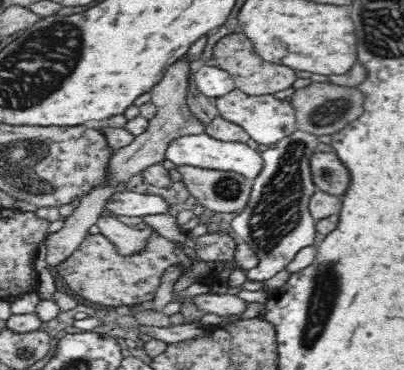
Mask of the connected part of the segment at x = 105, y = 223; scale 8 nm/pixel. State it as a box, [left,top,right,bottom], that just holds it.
[97,215,154,256]

